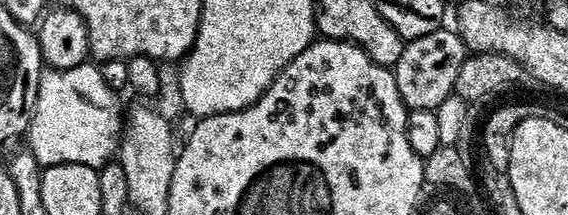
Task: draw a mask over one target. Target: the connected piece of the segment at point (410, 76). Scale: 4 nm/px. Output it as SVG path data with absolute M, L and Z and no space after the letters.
M442 28L422 38L414 38L406 45L399 64L395 67L399 92L405 105L413 112L437 112L450 97L454 97L463 64L471 51L456 29Z

